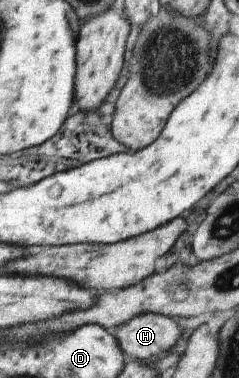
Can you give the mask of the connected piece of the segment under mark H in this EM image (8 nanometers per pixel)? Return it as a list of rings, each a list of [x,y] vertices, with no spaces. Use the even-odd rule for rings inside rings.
[[[146,312],[135,315],[127,322],[113,327],[110,329],[110,333],[118,342],[122,352],[126,353],[128,357],[144,362],[166,355],[166,353],[170,352],[170,348],[173,349],[173,345],[177,342],[177,339],[184,333],[184,329],[179,331],[177,328],[178,326],[174,317]]]

